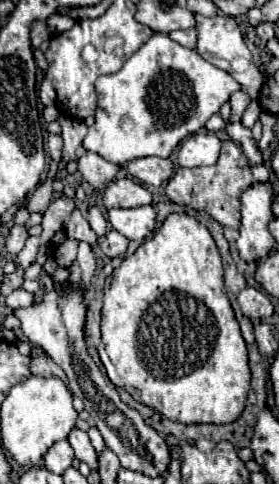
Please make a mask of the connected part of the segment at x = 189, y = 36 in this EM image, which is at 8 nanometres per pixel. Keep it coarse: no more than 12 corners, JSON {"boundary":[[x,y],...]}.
{"boundary":[[196,29],[172,31],[170,37],[182,47],[196,49]]}

